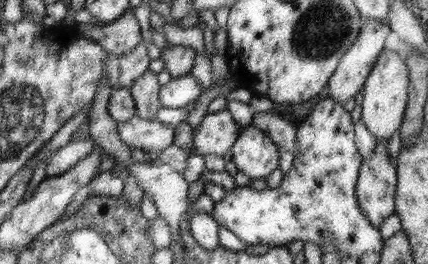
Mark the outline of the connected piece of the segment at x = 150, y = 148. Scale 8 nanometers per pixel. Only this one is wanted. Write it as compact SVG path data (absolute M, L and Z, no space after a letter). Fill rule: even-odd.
M136 114L124 122L117 122L121 141L129 147L140 148L146 153L162 152L173 145L175 127L156 120L146 120Z

